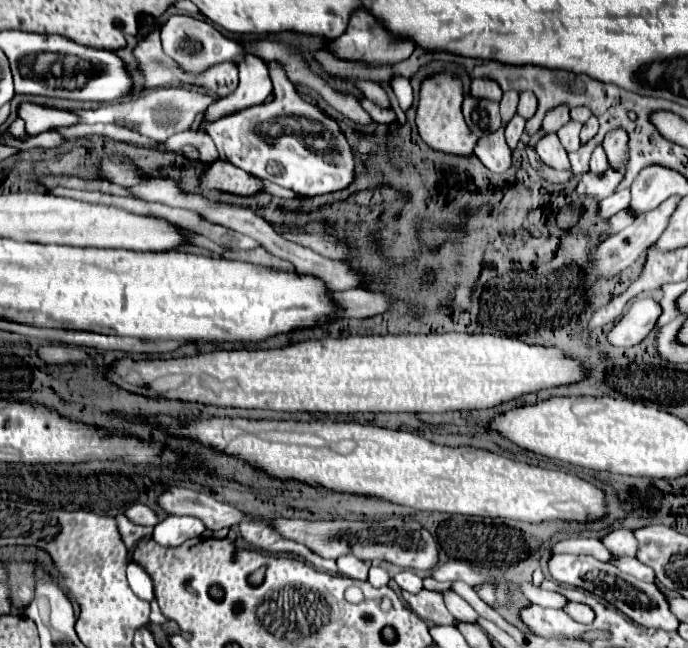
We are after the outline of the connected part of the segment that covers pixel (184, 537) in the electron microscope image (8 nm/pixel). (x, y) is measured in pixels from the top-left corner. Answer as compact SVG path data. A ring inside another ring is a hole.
M170 515L154 527L152 539L164 547L178 547L192 537L200 537L204 529L206 527L196 517L172 517Z

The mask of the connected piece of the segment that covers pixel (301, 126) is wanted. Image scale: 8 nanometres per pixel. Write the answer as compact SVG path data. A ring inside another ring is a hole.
M270 62L267 66L274 83L274 99L270 103L222 117L218 121L218 129L208 131L218 147L220 159L226 159L260 179L292 189L304 197L348 189L356 177L356 161L346 135L332 117L324 115L316 105L298 95L278 62ZM276 119L278 137L268 137L268 133L264 133L264 125L272 125Z

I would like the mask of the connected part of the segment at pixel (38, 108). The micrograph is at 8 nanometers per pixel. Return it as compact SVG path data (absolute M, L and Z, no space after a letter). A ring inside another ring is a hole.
M22 103L18 107L18 117L26 121L28 135L40 135L44 131L56 131L62 127L78 125L78 117L72 111L34 103Z

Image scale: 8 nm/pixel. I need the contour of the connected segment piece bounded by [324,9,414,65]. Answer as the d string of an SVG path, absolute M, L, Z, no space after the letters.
M356 11L350 19L348 29L334 41L324 45L326 51L330 51L334 57L344 59L344 61L360 61L366 65L394 65L398 61L404 61L406 57L412 55L414 43L412 41L396 41L386 29L382 29L374 17L370 17L368 11Z

